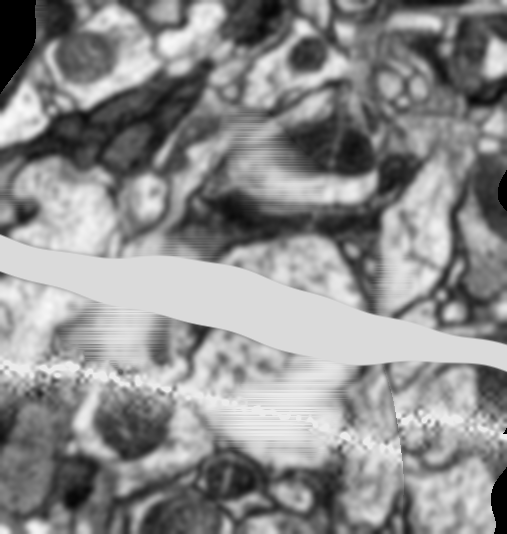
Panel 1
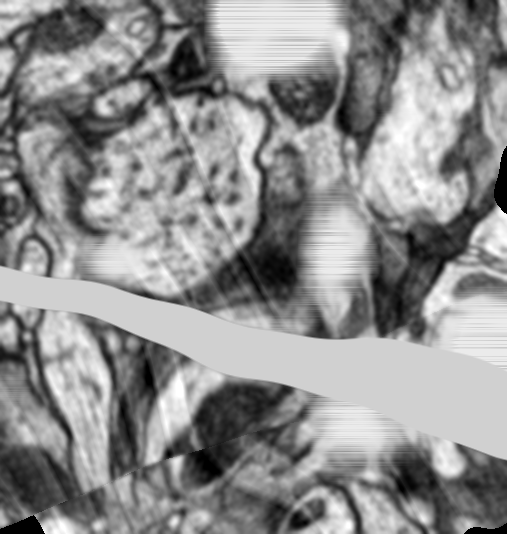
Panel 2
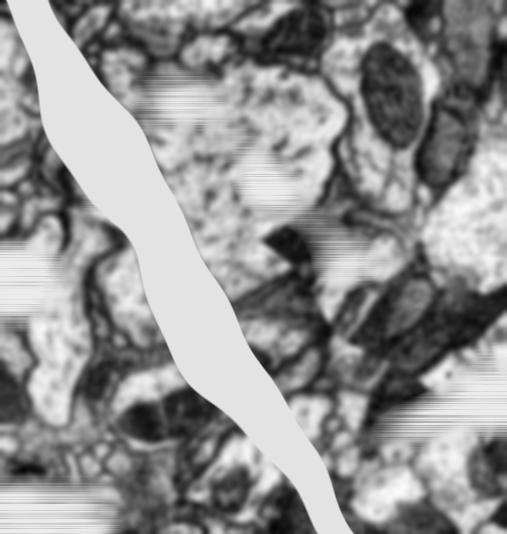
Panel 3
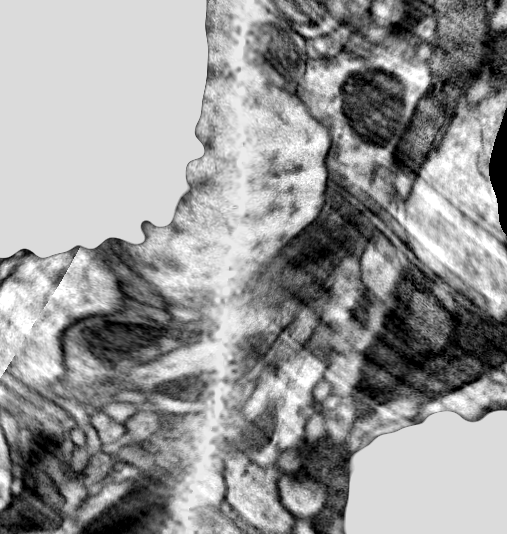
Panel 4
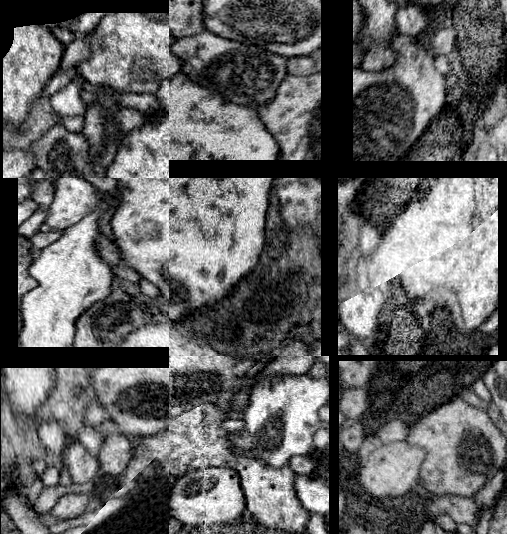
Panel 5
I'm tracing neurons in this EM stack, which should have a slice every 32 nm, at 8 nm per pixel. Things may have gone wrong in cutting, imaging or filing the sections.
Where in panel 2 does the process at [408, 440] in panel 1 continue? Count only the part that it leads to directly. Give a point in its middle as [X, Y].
[9, 200]

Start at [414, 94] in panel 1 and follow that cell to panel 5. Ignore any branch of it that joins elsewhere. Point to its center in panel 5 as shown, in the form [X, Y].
[84, 468]

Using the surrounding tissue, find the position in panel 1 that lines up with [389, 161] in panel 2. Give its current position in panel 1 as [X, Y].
[77, 243]

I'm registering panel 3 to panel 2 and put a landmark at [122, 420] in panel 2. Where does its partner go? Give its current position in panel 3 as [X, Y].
[96, 373]

